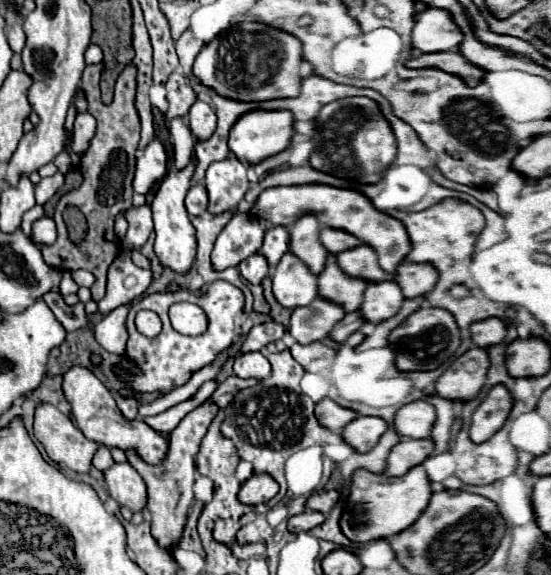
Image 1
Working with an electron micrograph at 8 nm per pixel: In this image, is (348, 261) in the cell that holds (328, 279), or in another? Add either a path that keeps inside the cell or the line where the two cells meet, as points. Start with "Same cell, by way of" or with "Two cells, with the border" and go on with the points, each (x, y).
Two cells, with the border (335, 256), (337, 266), (340, 267), (340, 269), (346, 275), (348, 275), (349, 278), (354, 278), (358, 281), (366, 282), (368, 285)

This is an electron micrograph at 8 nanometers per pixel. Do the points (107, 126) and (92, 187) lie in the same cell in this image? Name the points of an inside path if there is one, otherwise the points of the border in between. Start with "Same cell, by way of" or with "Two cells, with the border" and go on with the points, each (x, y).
Same cell, by way of (98, 157)

